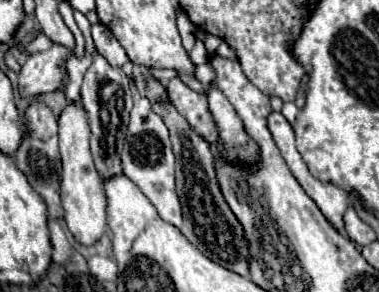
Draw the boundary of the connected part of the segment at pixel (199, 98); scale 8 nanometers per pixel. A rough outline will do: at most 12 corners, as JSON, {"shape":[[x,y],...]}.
{"shape":[[179,78],[167,82],[167,96],[183,118],[217,146],[207,94],[193,92]]}

